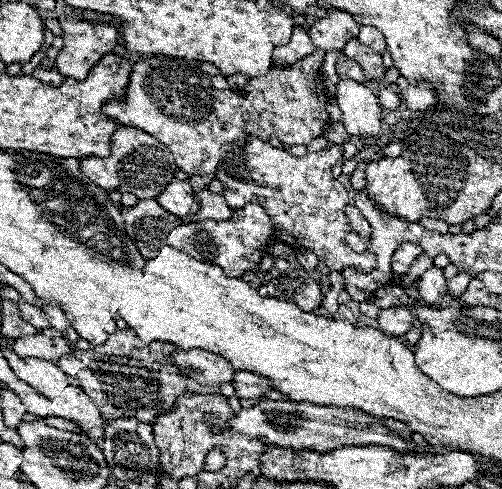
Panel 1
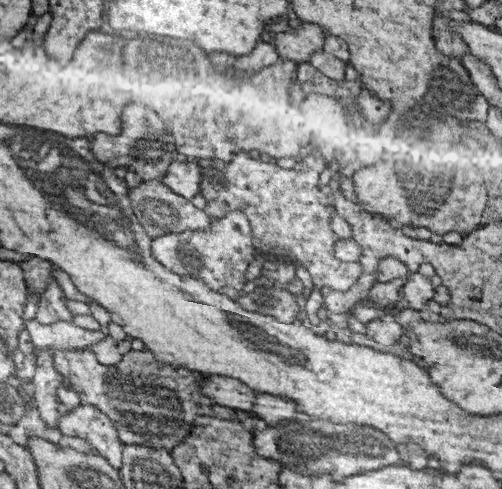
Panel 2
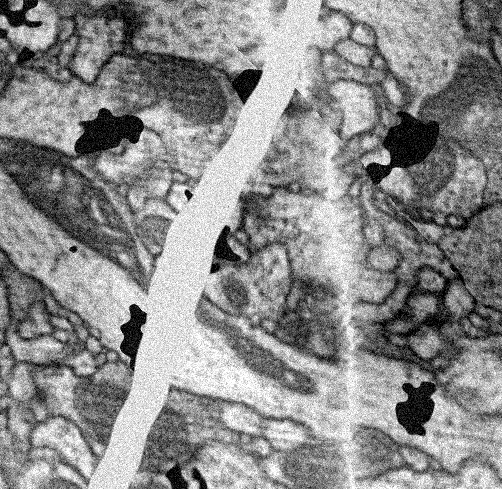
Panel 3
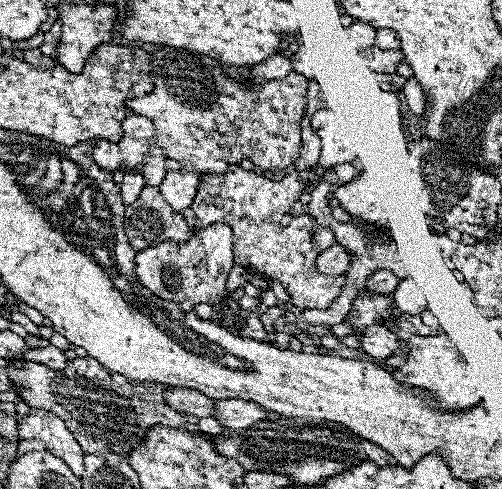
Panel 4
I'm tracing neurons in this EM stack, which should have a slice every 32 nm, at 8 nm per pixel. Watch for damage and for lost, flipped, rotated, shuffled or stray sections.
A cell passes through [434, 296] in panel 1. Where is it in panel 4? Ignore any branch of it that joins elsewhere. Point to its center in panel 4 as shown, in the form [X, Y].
[410, 297]

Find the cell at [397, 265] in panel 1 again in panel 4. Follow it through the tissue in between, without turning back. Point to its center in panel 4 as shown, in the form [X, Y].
[381, 282]

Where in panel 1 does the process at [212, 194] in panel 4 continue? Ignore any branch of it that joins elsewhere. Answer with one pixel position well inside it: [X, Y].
[308, 207]

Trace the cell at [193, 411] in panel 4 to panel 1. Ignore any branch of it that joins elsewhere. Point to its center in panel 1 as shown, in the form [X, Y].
[206, 369]

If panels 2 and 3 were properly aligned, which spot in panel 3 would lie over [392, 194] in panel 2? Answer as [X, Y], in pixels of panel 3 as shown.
[395, 177]

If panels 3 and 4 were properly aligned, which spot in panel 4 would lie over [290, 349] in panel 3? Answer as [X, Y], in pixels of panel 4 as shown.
[229, 335]

